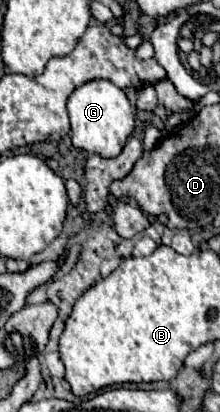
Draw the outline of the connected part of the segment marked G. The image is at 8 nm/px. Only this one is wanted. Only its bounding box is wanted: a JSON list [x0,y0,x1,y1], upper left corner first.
[68,79,134,157]

